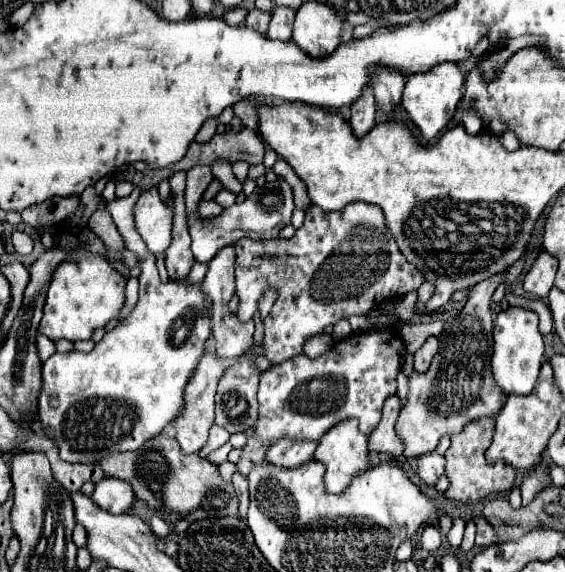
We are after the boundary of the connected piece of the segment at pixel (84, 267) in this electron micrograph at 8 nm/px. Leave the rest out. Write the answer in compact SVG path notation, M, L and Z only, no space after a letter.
M85 252L81 262L61 262L47 292L39 334L45 334L53 342L61 338L71 342L89 340L93 330L103 328L111 318L117 318L125 300L125 284L127 280L101 254Z

